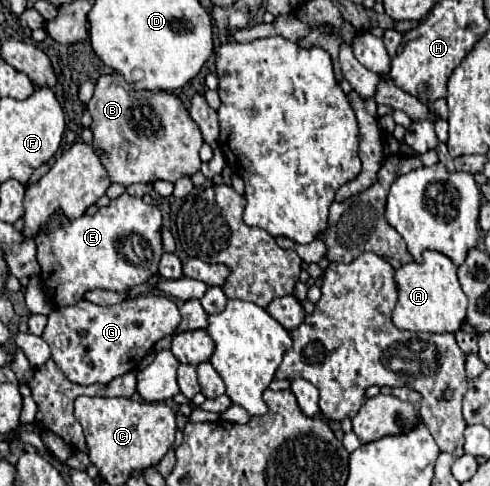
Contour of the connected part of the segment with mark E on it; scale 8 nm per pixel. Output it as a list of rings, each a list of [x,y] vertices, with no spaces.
[[[128,194],[110,200],[110,204],[98,208],[94,216],[80,216],[74,222],[56,214],[48,224],[48,232],[36,236],[38,262],[48,292],[54,296],[54,286],[58,286],[58,306],[62,308],[76,304],[86,290],[102,288],[124,292],[148,282],[148,278],[158,274],[158,262],[164,254],[160,228],[160,210]]]

